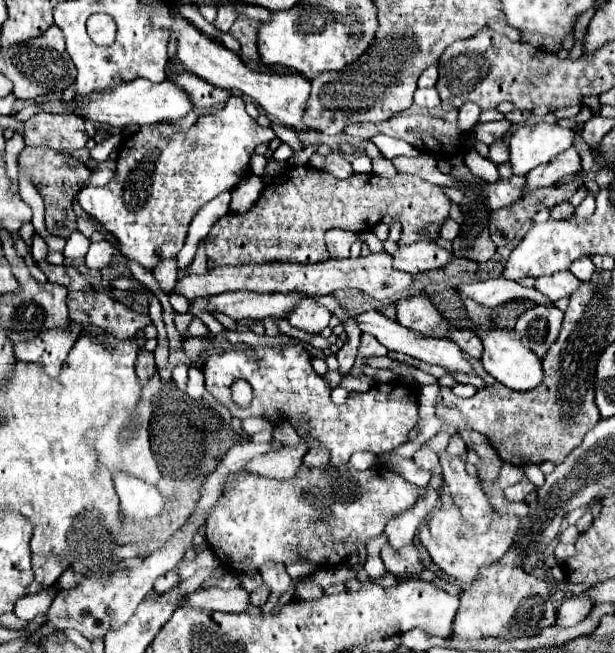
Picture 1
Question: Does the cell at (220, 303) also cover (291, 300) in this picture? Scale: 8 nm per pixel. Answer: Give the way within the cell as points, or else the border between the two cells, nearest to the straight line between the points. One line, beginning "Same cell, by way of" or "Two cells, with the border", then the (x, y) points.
Same cell, by way of (246, 297)

